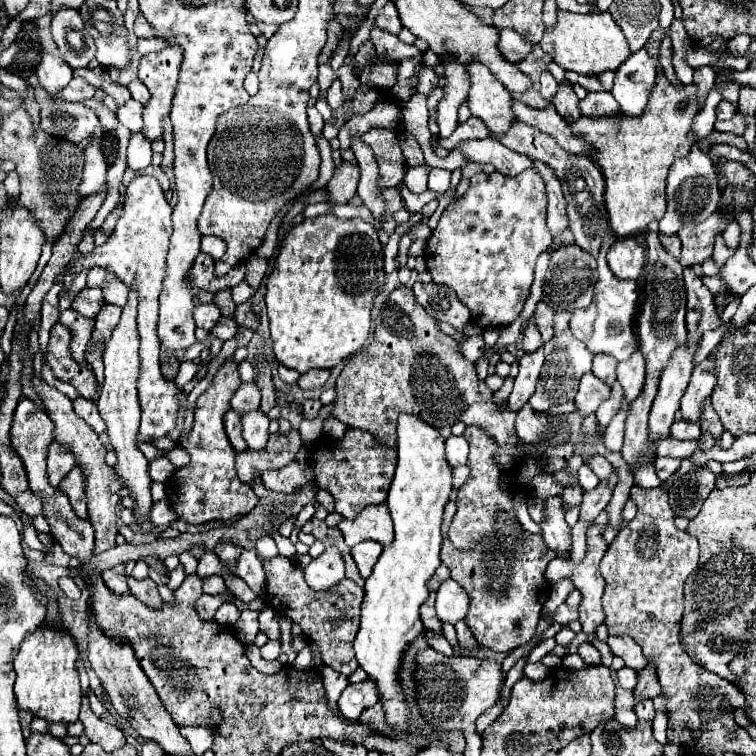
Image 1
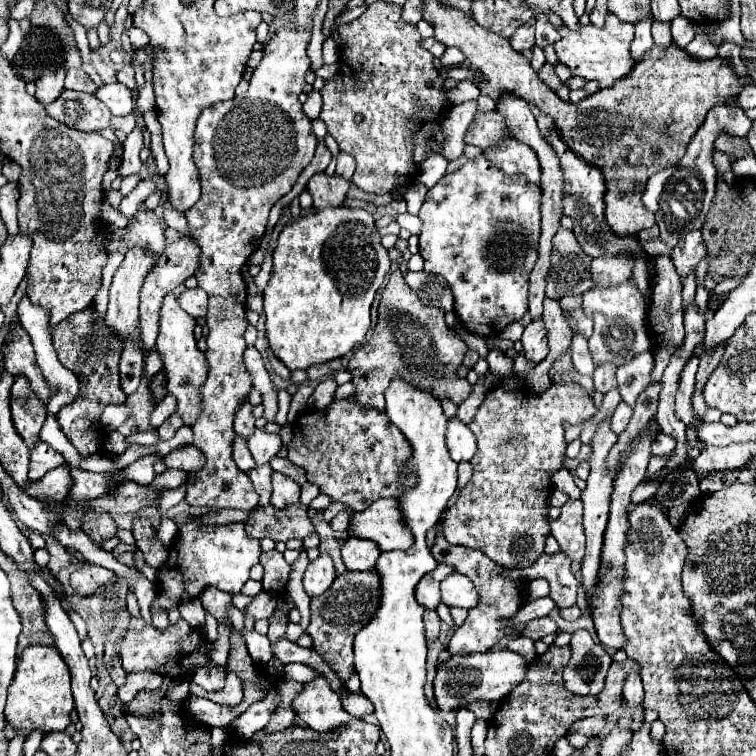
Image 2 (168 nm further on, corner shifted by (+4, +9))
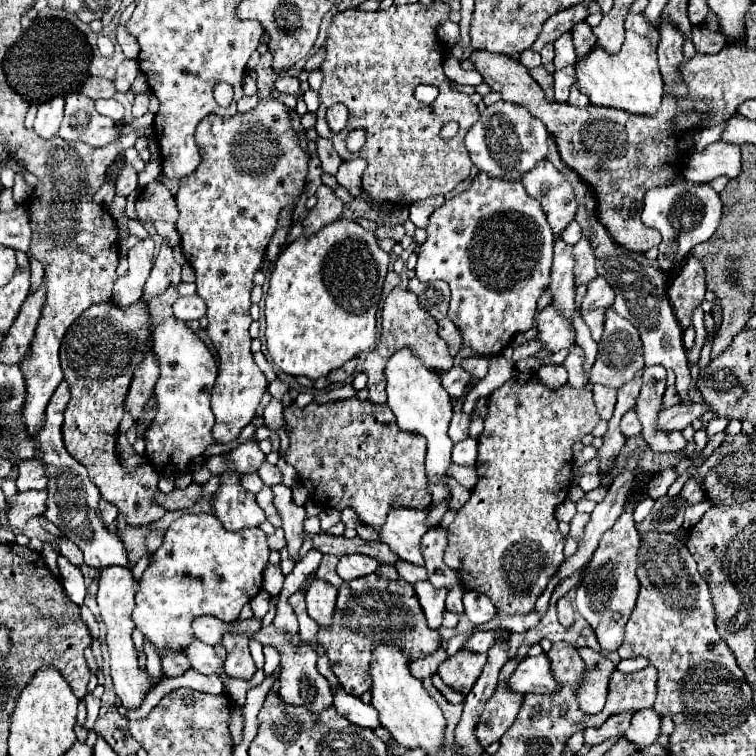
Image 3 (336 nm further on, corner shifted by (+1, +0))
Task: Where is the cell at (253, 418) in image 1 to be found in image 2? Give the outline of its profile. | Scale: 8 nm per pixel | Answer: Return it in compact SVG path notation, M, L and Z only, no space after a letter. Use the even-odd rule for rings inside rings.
M255 428L247 442L249 442L249 450L257 464L265 464L271 458L275 458L283 446L279 434L271 434L265 428Z

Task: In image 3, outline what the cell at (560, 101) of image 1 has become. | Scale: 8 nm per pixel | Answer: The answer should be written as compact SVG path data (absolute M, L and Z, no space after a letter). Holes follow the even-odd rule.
M534 67L534 69L530 69L528 73L530 73L530 75L534 77L534 81L544 89L546 97L548 97L548 99L554 99L554 91L552 91L554 79L552 79L552 75L550 75L544 67Z

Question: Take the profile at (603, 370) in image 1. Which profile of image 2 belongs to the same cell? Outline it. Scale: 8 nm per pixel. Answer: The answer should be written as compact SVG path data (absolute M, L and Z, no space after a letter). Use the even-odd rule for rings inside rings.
M605 362L605 364L599 364L597 368L595 368L595 374L593 374L593 380L595 380L595 390L597 392L607 392L607 390L611 390L611 388L615 388L617 384L615 384L615 370L617 370L617 366L615 364L609 364L609 362Z

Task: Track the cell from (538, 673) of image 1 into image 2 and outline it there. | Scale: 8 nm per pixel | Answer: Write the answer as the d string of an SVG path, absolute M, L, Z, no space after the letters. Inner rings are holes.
M517 636L517 638L511 638L506 648L513 652L519 653L527 662L533 662L537 658L537 652L535 652L535 642L531 638L525 638L525 636Z

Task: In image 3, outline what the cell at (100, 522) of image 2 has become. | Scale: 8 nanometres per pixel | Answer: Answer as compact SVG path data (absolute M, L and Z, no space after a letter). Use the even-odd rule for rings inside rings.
M100 499L100 513L102 513L104 525L110 525L110 523L116 519L116 515L118 515L118 509L116 509L112 503L108 503L106 499Z

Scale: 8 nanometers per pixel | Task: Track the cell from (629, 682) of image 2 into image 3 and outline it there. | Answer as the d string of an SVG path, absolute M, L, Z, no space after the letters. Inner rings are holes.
M640 709L626 731L626 739L640 751L654 745L660 737L660 715L654 709Z

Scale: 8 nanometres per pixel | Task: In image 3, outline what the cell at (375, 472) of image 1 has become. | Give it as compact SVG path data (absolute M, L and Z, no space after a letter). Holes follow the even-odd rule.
M358 397L340 399L340 401L334 401L334 403L322 403L322 405L318 405L316 401L312 401L312 403L308 403L306 407L298 407L298 405L292 403L290 407L284 409L284 419L286 419L286 425L292 429L290 435L288 435L288 437L290 437L290 447L286 449L284 459L286 459L286 463L290 463L290 465L298 471L300 481L302 481L302 485L306 487L306 491L308 491L308 495L310 495L312 501L316 501L316 503L320 503L320 505L324 505L324 507L340 509L340 511L350 507L350 509L354 509L354 511L358 513L358 517L360 517L362 523L374 527L376 531L384 525L386 515L388 515L392 509L398 509L398 507L426 509L426 507L430 505L432 495L430 495L430 491L428 491L428 487L426 487L426 471L424 471L426 439L424 439L422 435L418 435L418 433L404 433L404 431L400 431L398 425L396 425L396 421L394 421L394 413L390 413L390 407L388 407L386 403L378 405L378 403L372 403L372 401L360 401Z

